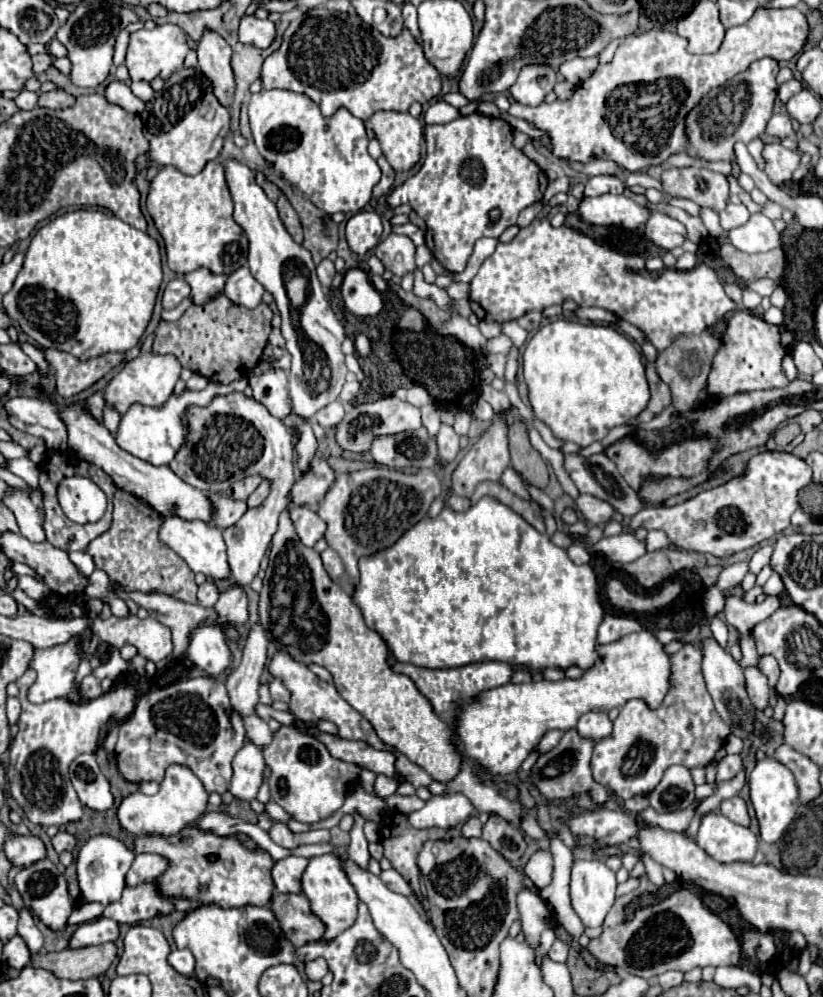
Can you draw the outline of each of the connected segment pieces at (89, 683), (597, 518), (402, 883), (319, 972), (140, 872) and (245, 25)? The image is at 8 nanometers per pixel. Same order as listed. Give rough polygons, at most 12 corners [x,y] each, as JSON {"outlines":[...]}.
{"outlines":[[[93,674],[85,676],[79,694],[85,700],[103,694],[101,682]],[[591,494],[575,504],[589,526],[603,526],[615,512]],[[383,870],[379,878],[387,888],[403,896],[415,896],[397,870]],[[323,958],[305,962],[309,980],[321,980],[329,970]],[[137,854],[127,884],[151,882],[167,870],[163,856]],[[243,16],[239,40],[269,48],[277,36],[271,20]]]}

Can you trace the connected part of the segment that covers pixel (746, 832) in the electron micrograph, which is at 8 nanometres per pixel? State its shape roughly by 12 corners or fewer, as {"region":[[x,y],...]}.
{"region":[[715,812],[695,842],[721,864],[751,862],[757,836]]}

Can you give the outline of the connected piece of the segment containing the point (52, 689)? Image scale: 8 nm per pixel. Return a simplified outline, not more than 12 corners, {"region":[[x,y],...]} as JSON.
{"region":[[81,640],[35,650],[37,680],[29,700],[41,704],[75,690]]}

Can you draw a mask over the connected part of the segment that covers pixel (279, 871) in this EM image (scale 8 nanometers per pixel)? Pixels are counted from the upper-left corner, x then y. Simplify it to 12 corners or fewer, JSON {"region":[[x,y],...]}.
{"region":[[287,856],[273,866],[277,892],[299,894],[309,860]]}

